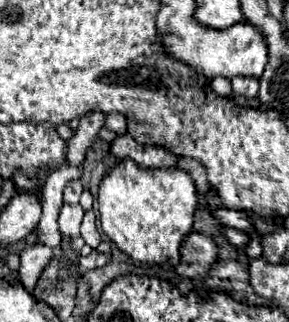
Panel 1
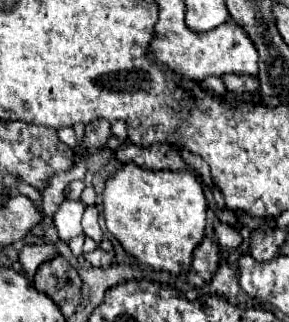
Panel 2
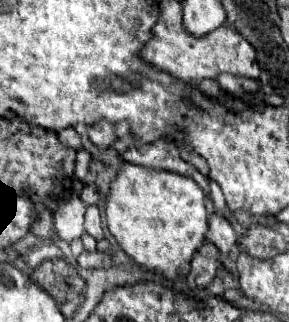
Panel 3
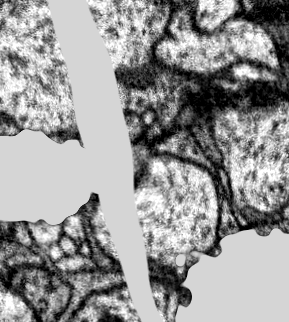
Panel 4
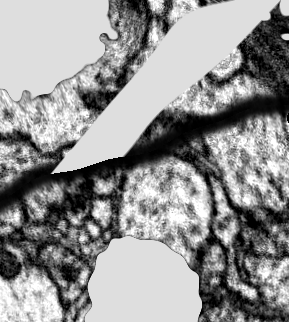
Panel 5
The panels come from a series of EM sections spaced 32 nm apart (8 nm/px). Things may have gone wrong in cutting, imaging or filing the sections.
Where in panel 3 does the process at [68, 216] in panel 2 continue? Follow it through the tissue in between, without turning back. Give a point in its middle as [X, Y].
[70, 218]

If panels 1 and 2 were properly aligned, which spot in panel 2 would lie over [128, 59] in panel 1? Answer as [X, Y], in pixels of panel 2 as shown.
[129, 59]

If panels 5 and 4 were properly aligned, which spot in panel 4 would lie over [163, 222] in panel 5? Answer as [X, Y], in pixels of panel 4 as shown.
[177, 233]

